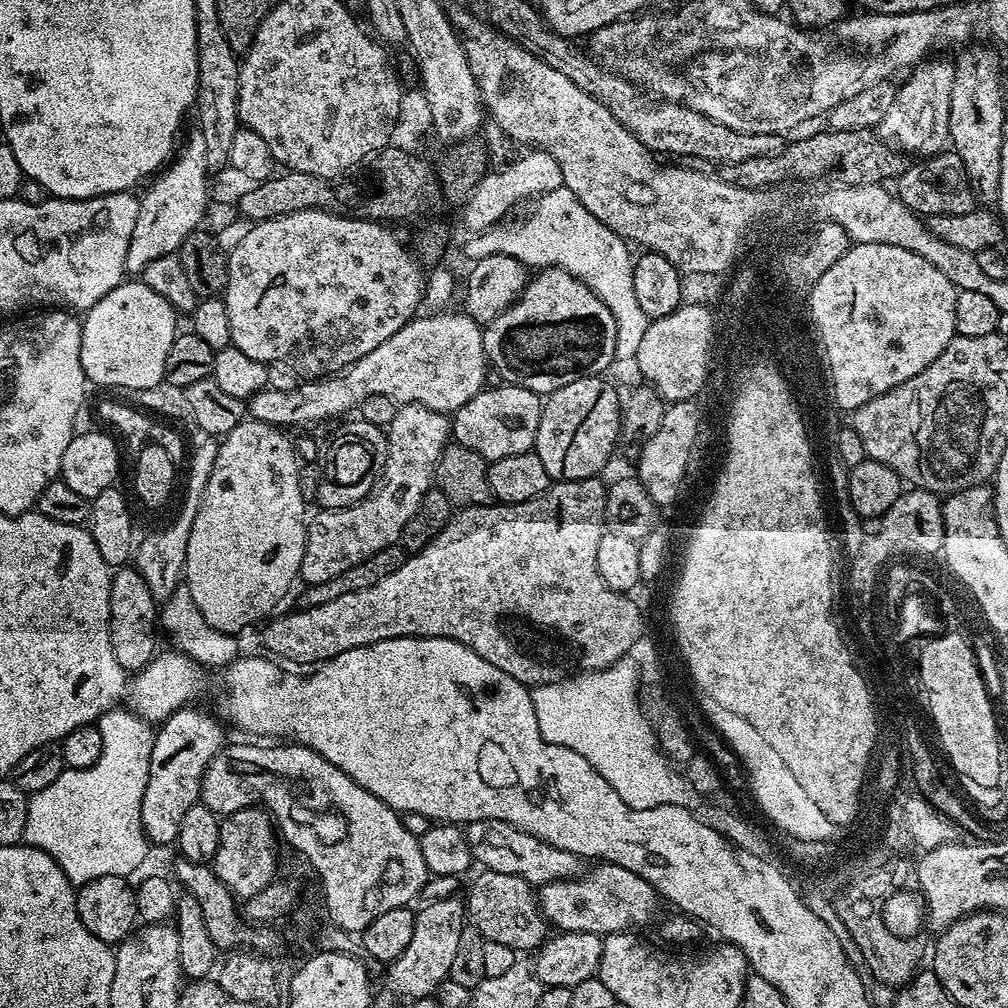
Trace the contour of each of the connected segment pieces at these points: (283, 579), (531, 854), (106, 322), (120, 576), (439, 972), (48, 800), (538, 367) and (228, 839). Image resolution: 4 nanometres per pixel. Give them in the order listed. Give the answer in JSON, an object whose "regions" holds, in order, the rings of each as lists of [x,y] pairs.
{"regions":[[[[245,422],[234,426],[234,430],[230,430],[227,436],[219,441],[216,449],[214,470],[210,474],[204,497],[200,503],[200,509],[190,530],[190,542],[186,546],[186,562],[184,563],[182,577],[183,583],[190,590],[190,598],[194,598],[194,606],[198,606],[198,610],[202,610],[202,618],[206,618],[206,622],[210,622],[210,626],[214,626],[214,630],[240,634],[243,628],[248,628],[251,624],[258,623],[257,625],[259,625],[273,611],[271,608],[287,594],[288,587],[294,582],[297,583],[302,554],[304,553],[304,537],[306,535],[306,515],[304,516],[306,501],[302,498],[302,494],[298,494],[300,464],[293,448],[293,441],[284,436],[287,435],[281,429],[274,427],[273,424]]],[[[479,820],[470,822],[463,829],[468,840],[472,859],[481,869],[498,871],[501,874],[521,876],[533,886],[549,884],[555,880],[571,880],[581,875],[581,857],[570,854],[561,848],[550,846],[542,838],[501,820]]],[[[125,279],[123,284],[110,290],[106,298],[83,313],[80,329],[85,377],[104,388],[142,390],[161,387],[166,354],[170,354],[170,346],[178,334],[176,319],[176,309],[162,298],[162,294],[154,294],[154,290],[139,279]]],[[[125,566],[123,568],[117,568],[112,572],[112,585],[110,586],[110,626],[108,629],[110,630],[110,638],[112,639],[114,658],[118,658],[118,666],[122,666],[125,673],[139,673],[149,664],[153,656],[157,655],[158,601],[153,596],[150,588],[146,586],[142,574],[137,572],[135,567]]],[[[455,895],[448,898],[442,898],[441,900],[434,900],[423,905],[424,909],[419,909],[416,912],[416,921],[414,922],[414,934],[410,938],[410,942],[406,945],[406,950],[402,950],[402,954],[398,954],[398,958],[393,960],[391,964],[387,965],[386,972],[388,977],[385,978],[384,984],[393,992],[396,996],[404,996],[403,998],[411,998],[413,1000],[422,1000],[431,997],[433,993],[439,989],[440,985],[448,979],[448,971],[450,970],[450,962],[454,962],[454,953],[458,950],[458,938],[462,938],[462,930],[466,926],[466,904],[459,895]]],[[[120,711],[106,712],[98,721],[102,754],[94,766],[68,768],[51,786],[46,786],[46,790],[28,796],[23,843],[50,854],[73,886],[94,882],[94,878],[129,876],[138,862],[145,858],[150,845],[142,826],[142,794],[146,794],[146,778],[150,774],[154,728],[149,721],[131,711]]],[[[544,266],[529,279],[518,299],[498,318],[483,329],[484,355],[487,363],[496,367],[505,384],[517,384],[531,392],[547,394],[583,376],[599,376],[616,360],[616,323],[614,314],[590,290],[584,281],[562,268]]],[[[253,806],[232,812],[221,819],[218,850],[210,867],[236,898],[258,894],[277,879],[276,840],[278,829],[273,817],[263,807]]]]}

